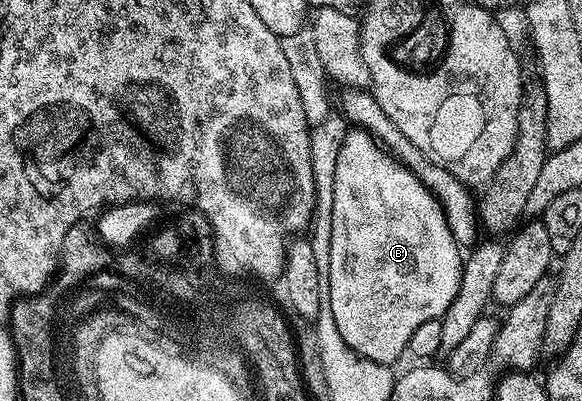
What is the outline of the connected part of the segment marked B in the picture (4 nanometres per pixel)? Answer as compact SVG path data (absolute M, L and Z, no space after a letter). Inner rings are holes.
M352 128L347 131L342 148L339 149L338 162L335 165L334 171L334 204L333 204L333 232L331 233L330 241L330 312L334 312L334 324L338 324L338 334L342 336L342 340L346 340L346 344L356 354L361 354L366 360L374 360L378 364L386 367L391 367L392 362L396 362L400 357L405 357L408 345L410 344L410 335L422 324L426 324L426 320L434 320L435 318L441 319L446 312L446 308L450 308L450 304L460 294L460 267L462 265L462 250L461 247L456 245L454 236L450 232L450 224L446 224L446 216L440 208L440 199L435 198L426 187L422 184L422 180L418 180L416 174L412 174L408 169L400 163L397 158L392 157L379 142L376 141L372 135L366 133L365 130L359 128Z

